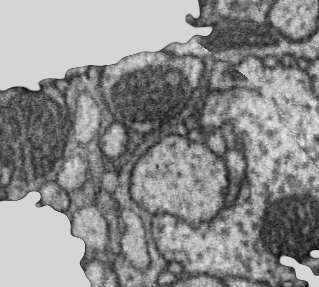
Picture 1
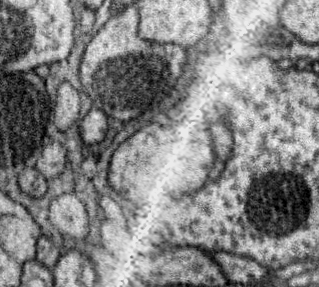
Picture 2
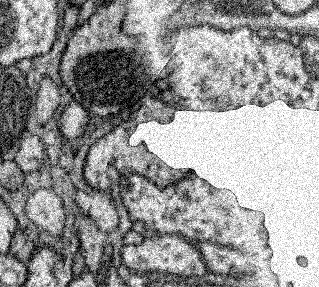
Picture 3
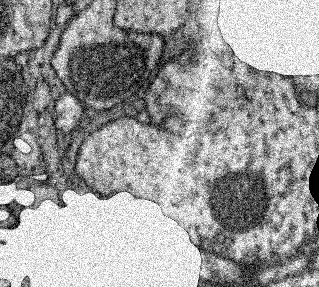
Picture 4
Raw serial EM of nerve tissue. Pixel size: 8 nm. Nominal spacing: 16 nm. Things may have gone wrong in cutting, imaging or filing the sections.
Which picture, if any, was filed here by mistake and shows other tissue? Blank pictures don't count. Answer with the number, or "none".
none

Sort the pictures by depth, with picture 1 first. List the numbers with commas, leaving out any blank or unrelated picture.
1, 2, 3, 4

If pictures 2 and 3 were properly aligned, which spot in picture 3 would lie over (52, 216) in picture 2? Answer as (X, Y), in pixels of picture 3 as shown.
(28, 209)

